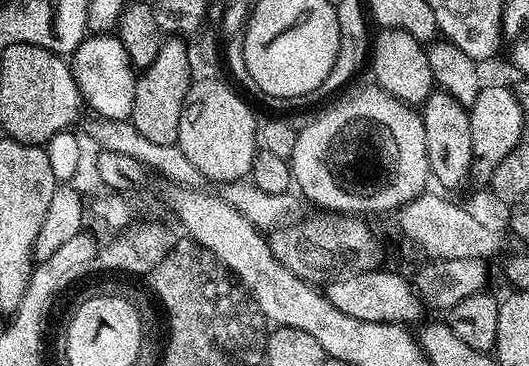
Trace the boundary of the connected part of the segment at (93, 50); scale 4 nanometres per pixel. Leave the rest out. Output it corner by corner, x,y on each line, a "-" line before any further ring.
110,33
87,36
72,54
70,62
83,102
96,110
97,116
112,121
129,120
138,73
117,36

